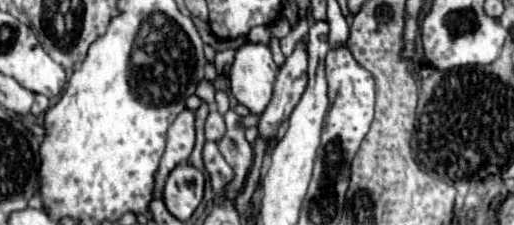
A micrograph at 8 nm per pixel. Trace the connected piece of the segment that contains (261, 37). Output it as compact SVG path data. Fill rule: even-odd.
M255 26L249 34L247 34L247 38L251 40L251 42L269 42L269 38L271 38L271 32L269 32L269 28L267 26Z

